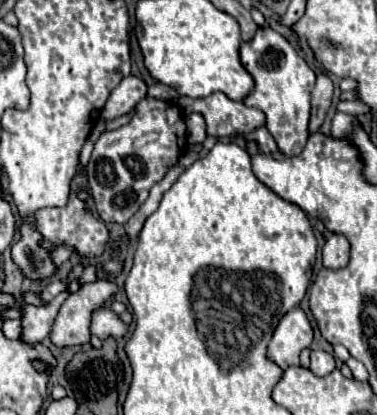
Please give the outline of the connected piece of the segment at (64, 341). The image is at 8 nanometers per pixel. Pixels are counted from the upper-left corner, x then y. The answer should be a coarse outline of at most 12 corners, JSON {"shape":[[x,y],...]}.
{"shape":[[114,280],[84,284],[62,304],[50,338],[86,344],[92,314],[118,294]]}

